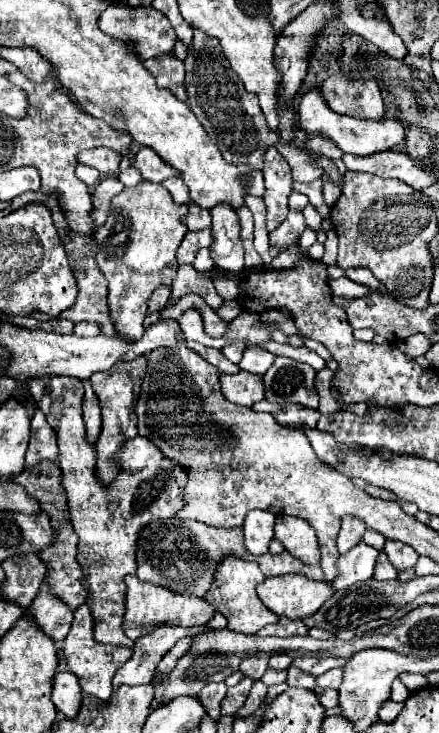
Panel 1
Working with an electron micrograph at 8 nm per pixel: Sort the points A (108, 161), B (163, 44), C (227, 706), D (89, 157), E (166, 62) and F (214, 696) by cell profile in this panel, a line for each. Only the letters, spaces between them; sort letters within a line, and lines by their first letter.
A D
B
C
E
F

